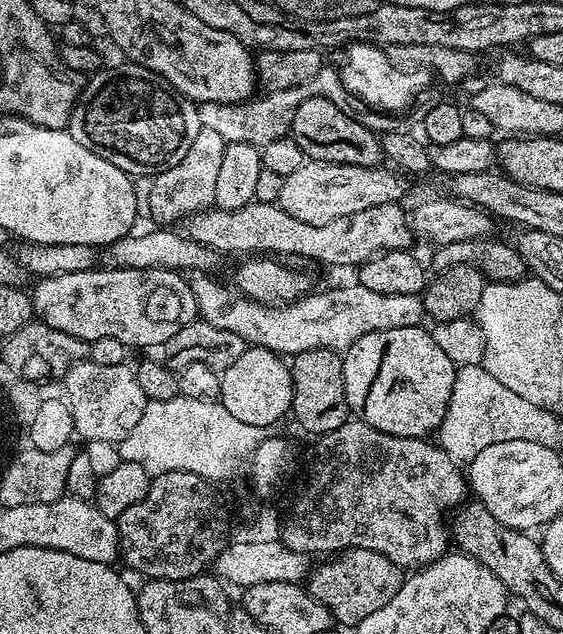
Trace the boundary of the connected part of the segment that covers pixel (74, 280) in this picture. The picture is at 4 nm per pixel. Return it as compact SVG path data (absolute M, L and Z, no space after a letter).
M107 267L106 269L92 269L82 271L81 273L61 273L57 277L42 277L35 287L35 291L30 292L31 305L34 314L37 316L38 322L49 325L53 329L61 329L61 333L69 333L73 337L81 337L88 341L94 341L103 337L115 337L123 342L127 349L133 347L159 347L170 344L173 333L177 333L181 329L185 329L185 325L196 322L199 310L197 309L197 301L193 297L193 289L190 282L184 278L180 272L170 271L169 269L121 269L120 267Z

